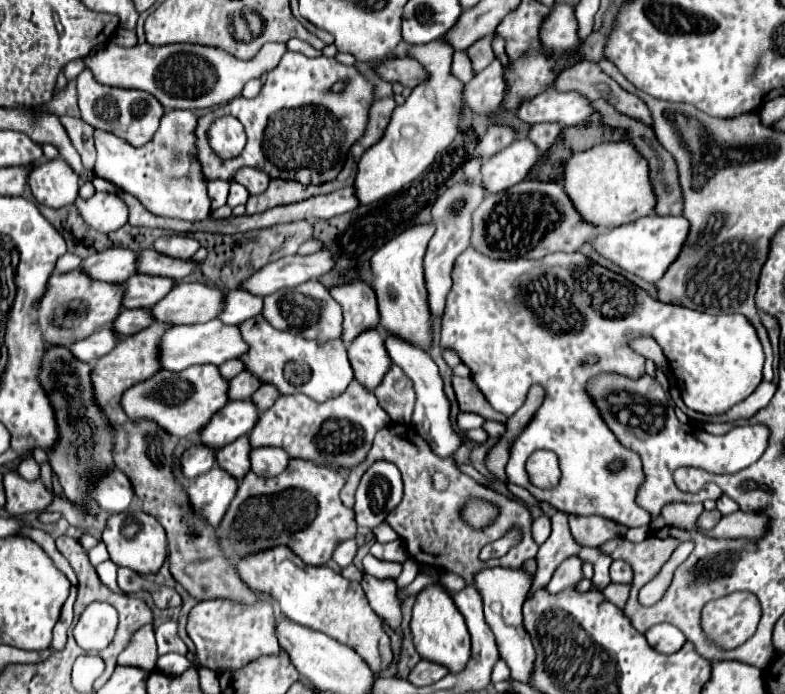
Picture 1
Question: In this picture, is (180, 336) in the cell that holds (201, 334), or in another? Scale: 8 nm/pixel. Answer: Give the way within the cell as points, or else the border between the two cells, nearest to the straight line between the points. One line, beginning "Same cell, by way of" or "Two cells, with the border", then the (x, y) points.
Same cell, by way of (190, 336)

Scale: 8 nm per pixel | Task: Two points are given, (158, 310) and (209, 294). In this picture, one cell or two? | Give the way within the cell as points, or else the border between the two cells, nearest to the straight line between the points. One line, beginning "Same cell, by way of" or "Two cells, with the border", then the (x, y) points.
Same cell, by way of (179, 301)

